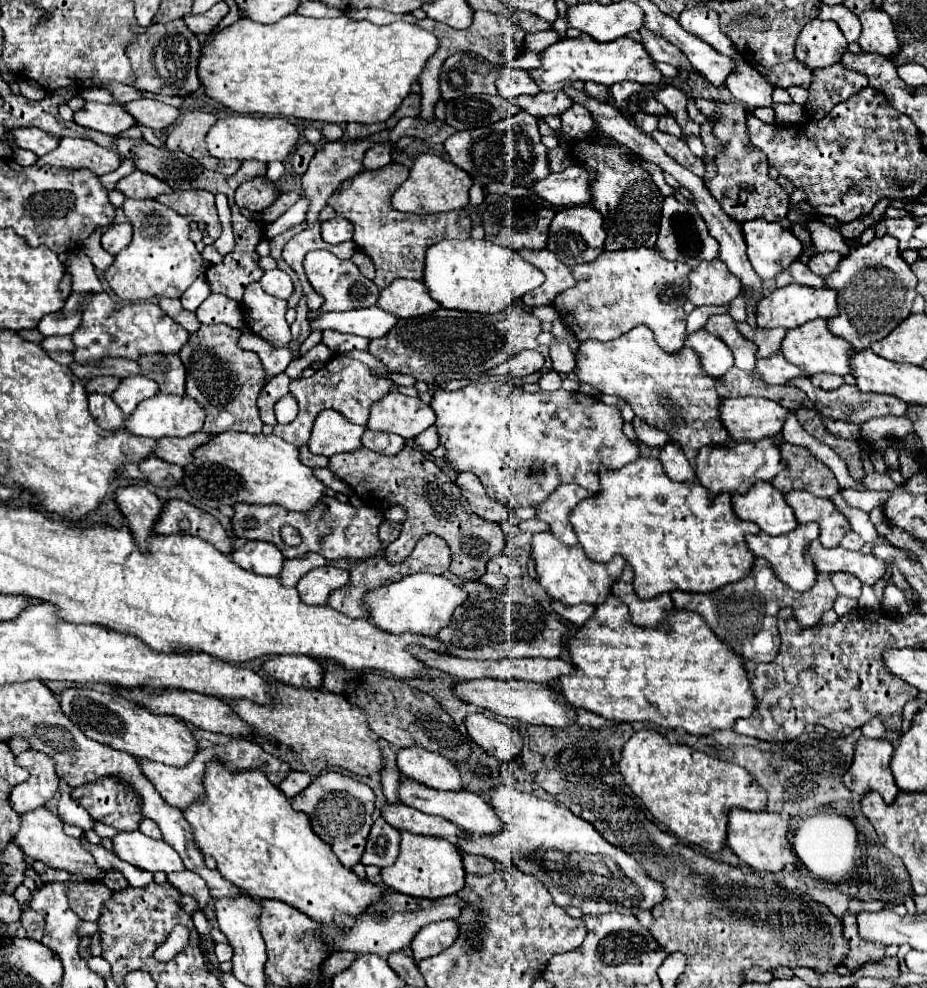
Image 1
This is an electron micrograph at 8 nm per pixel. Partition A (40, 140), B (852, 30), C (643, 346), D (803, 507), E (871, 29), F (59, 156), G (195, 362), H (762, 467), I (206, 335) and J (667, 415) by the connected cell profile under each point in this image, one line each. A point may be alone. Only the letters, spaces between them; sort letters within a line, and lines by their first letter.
A
B
C J
D
E
F
G I
H

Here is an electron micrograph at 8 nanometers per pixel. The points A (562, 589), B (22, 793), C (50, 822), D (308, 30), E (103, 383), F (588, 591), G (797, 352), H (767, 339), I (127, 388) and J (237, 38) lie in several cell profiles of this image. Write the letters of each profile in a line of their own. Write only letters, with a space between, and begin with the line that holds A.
A F
B
C
D J
E
G
H
I

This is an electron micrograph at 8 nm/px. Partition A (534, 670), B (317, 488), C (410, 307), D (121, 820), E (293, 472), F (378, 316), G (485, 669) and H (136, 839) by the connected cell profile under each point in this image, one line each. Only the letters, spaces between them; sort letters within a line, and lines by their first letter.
A G
B E
C
D
F
H

